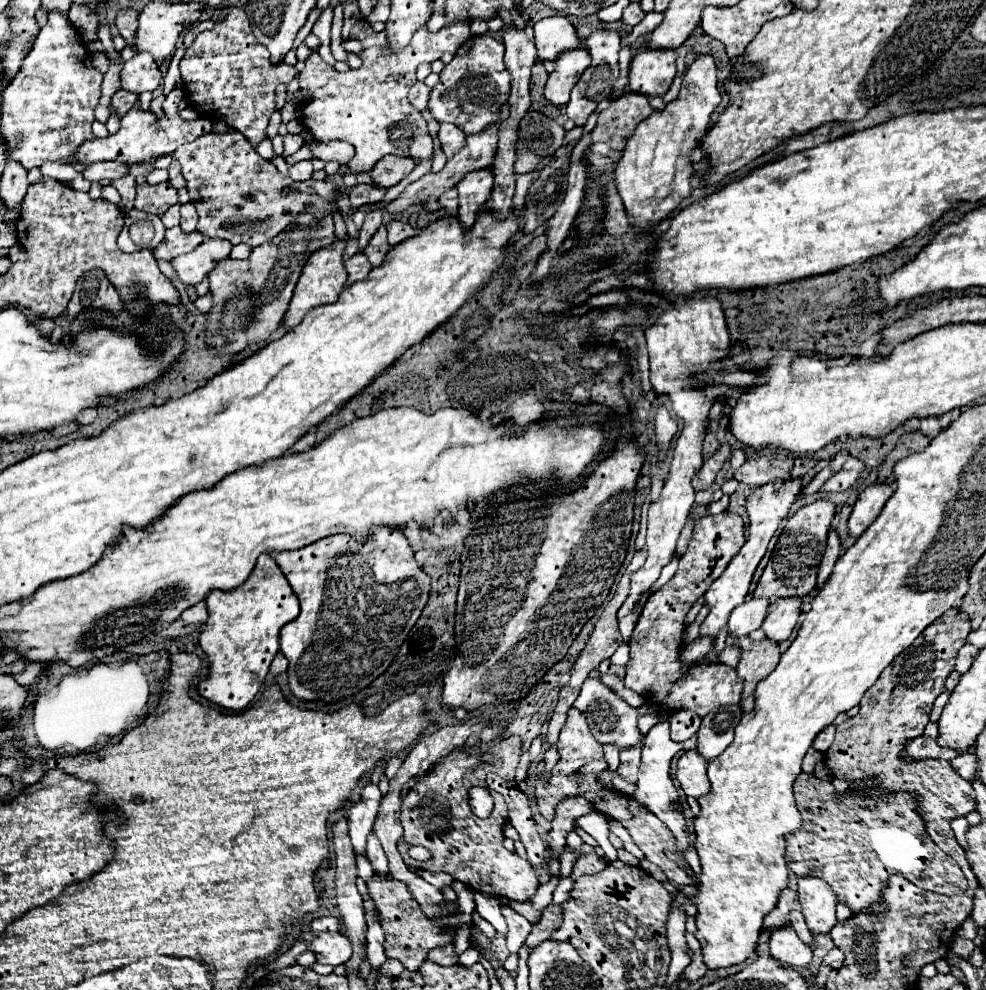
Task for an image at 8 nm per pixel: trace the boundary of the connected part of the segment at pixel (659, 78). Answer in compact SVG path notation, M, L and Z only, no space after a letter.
M647 44L635 50L629 64L627 90L641 92L645 96L663 96L675 76L675 52L653 50Z

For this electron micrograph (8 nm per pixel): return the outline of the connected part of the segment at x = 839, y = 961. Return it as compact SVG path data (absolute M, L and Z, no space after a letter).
M839 948L829 950L829 954L823 958L823 964L825 966L831 966L833 970L839 970L843 966L843 952Z

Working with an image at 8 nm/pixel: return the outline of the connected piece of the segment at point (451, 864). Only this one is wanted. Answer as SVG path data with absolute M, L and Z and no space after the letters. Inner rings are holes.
M499 736L491 742L477 742L473 746L455 748L449 756L445 756L445 760L439 760L433 766L431 774L421 776L415 782L415 786L407 792L407 796L403 798L403 806L401 806L401 824L405 828L405 834L399 840L397 848L399 848L401 858L405 860L405 864L417 866L417 868L429 870L429 872L445 872L445 874L453 876L453 880L459 880L465 886L469 886L471 890L485 892L485 894L491 894L495 898L509 898L509 900L521 900L521 902L529 900L537 892L539 882L537 882L537 876L535 876L531 864L525 858L521 858L517 852L509 852L503 846L503 826L507 822L505 798L499 792L489 790L489 794L495 800L495 806L493 806L491 816L481 820L473 814L473 810L469 806L469 796L467 796L469 788L473 788L473 786L487 788L485 774L489 774L489 772L495 772L505 782L513 782L515 780L515 768L519 764L519 756L521 756L521 738L519 736ZM413 844L427 848L431 852L431 860L427 860L427 862L413 860L409 856L409 848Z

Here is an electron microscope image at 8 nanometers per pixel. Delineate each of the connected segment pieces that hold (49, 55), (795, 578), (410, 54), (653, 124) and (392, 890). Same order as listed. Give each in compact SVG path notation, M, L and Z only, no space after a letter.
M51 12L45 26L47 28L43 28L35 38L33 50L25 56L21 70L3 90L1 138L7 142L7 150L13 154L13 158L21 162L27 170L33 166L41 166L47 160L71 160L79 144L93 138L91 124L95 120L95 108L101 98L103 74L93 67L91 54L73 24L69 24L59 12Z
M817 500L813 504L803 506L795 516L787 520L773 552L771 560L765 566L753 598L785 598L785 596L807 596L817 586L817 568L821 556L825 552L827 532L831 528L831 518L835 514L835 506L827 500Z
M365 18L357 20L349 38L363 44L363 66L349 72L337 72L323 62L317 50L311 50L303 72L297 76L301 90L311 96L301 104L301 124L319 142L345 140L353 144L355 156L349 162L353 172L371 170L375 162L387 154L411 156L415 162L429 158L433 152L433 142L427 132L427 122L421 112L409 104L407 92L417 82L415 70L419 64L433 62L441 58L443 52L455 54L469 36L471 32L467 20L443 26L435 34L423 26L415 32L407 48L399 52L383 52L383 32L375 32Z
M697 56L695 62L687 68L683 76L683 86L679 90L679 96L673 102L667 102L663 110L655 110L649 118L645 118L641 124L637 124L635 132L627 138L625 148L621 152L621 158L615 168L615 184L621 194L621 200L627 208L627 214L633 216L635 226L647 228L649 224L655 224L663 220L669 212L677 208L677 204L691 194L691 152L701 144L703 136L709 130L709 116L719 106L721 94L717 90L717 68L713 62L713 56Z
M373 876L367 880L367 886L369 886L369 896L379 910L379 922L381 922L381 928L385 930L383 948L389 958L401 960L407 970L419 970L419 966L427 958L429 950L451 944L453 936L445 934L439 926L431 924L431 920L421 912L419 904L415 902L413 894L409 892L409 888L405 884L393 880L393 878Z

